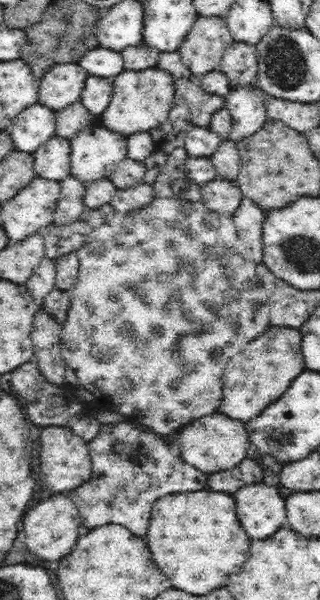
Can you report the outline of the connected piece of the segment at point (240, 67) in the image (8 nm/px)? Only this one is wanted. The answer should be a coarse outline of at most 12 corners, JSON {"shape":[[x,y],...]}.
{"shape":[[231,41],[219,69],[230,88],[258,87],[256,45]]}

